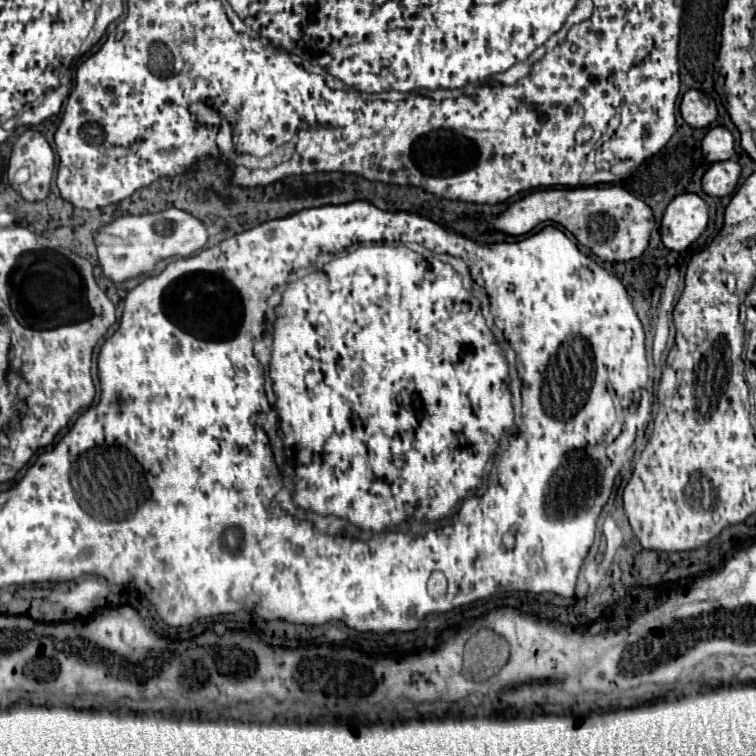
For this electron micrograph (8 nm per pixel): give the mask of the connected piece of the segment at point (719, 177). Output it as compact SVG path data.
M738 160L714 162L702 178L702 188L708 196L714 196L714 198L728 196L734 192L740 172L742 172L742 166L738 164Z

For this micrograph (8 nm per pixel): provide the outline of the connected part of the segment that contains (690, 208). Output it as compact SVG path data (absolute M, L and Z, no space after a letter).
M680 194L664 212L660 236L666 248L688 248L708 226L708 206L698 194Z

